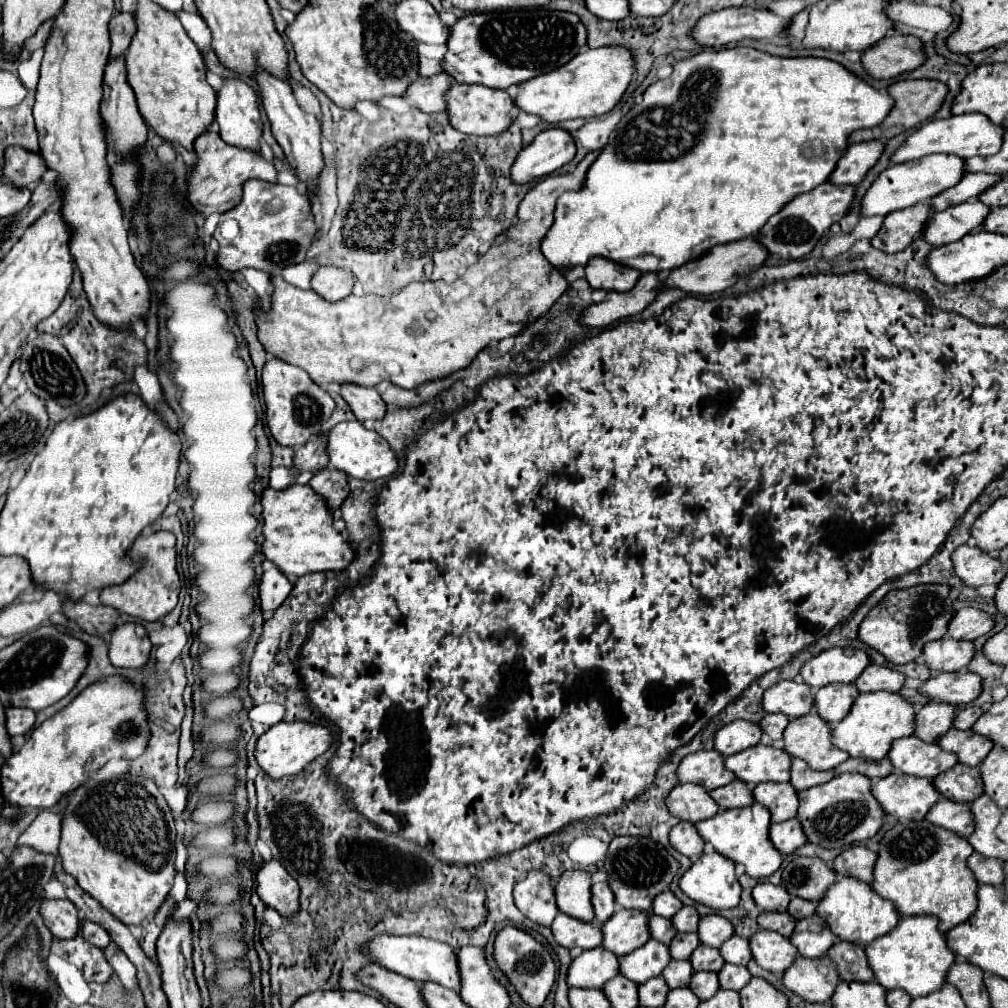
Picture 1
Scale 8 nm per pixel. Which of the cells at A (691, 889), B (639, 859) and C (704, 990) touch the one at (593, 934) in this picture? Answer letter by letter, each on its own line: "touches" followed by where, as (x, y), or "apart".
A: apart
B: apart
C: apart

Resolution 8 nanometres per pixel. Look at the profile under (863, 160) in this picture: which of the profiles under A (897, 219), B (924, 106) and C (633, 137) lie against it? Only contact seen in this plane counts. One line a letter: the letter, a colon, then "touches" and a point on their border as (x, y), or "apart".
A: apart
B: touches (867, 141)
C: touches (837, 161)

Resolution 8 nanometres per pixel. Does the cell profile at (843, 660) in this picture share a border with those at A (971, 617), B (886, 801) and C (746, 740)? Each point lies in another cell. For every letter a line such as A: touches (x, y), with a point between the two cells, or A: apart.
A: apart
B: apart
C: apart

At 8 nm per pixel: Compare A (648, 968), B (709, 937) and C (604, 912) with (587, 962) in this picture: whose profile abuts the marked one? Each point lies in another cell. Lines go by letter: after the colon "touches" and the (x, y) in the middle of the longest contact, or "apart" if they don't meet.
A: touches (618, 965)
B: apart
C: apart

